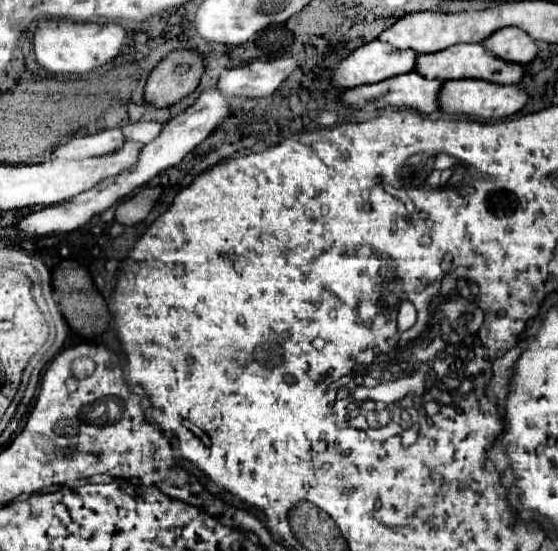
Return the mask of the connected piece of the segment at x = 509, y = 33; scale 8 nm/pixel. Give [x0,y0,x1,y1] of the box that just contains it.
[484,27,538,63]

